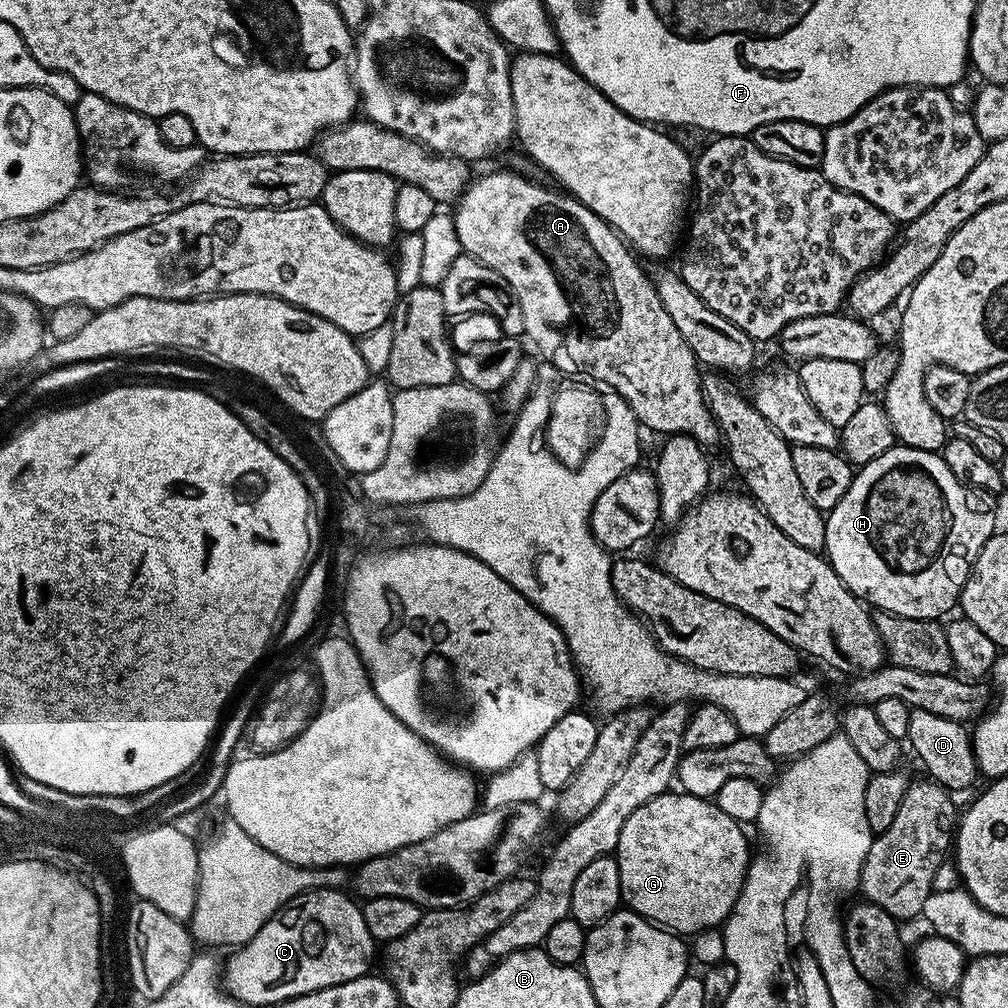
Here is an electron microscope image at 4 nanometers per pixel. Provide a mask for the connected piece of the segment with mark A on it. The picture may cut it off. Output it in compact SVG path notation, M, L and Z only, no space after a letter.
M511 170L492 172L489 176L482 177L481 180L473 179L455 205L456 210L454 208L458 241L461 243L463 251L476 260L480 260L486 266L490 266L512 288L512 293L516 295L517 302L522 306L524 336L527 339L532 339L533 346L559 371L572 374L580 370L576 368L584 367L588 371L585 373L591 379L609 384L628 403L630 410L634 410L637 421L647 431L649 428L652 432L693 436L698 443L705 446L711 446L715 440L717 443L721 439L720 427L716 424L716 417L708 409L707 400L704 399L701 365L698 363L696 355L690 350L690 346L686 346L682 334L678 334L678 329L674 327L674 321L670 319L670 314L666 314L666 306L662 306L662 298L658 298L649 273L640 269L639 262L641 263L641 261L634 255L633 249L625 243L615 228L609 226L602 218L598 218L598 214L590 211L585 204L580 204L563 191L551 192L550 189L535 184L536 182L535 179L521 176L519 172Z

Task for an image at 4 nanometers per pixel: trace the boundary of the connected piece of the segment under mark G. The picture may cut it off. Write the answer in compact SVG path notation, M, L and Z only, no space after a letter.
M669 790L662 793L658 798L650 798L630 818L626 818L626 826L622 826L622 834L618 838L618 846L614 853L614 859L620 871L620 894L623 903L645 920L651 920L654 924L659 924L662 928L667 928L670 932L677 934L695 934L704 932L708 928L720 928L724 921L732 912L736 900L740 897L740 891L744 885L744 879L748 873L750 863L750 851L748 852L748 840L744 837L745 829L730 814L722 814L722 810L711 799L702 796L692 796L683 790Z

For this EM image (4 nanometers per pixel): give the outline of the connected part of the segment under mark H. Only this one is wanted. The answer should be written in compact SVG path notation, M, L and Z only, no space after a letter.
M897 443L896 447L886 450L886 454L882 454L882 458L874 458L874 462L859 465L858 471L850 482L850 490L846 490L846 494L842 494L842 502L838 502L838 506L834 506L831 512L827 513L826 542L824 543L826 559L838 574L838 578L842 578L845 586L854 595L867 601L873 609L915 620L940 620L949 615L947 612L951 608L957 607L960 591L963 590L964 583L968 581L972 566L976 563L982 546L986 546L992 533L997 531L996 500L997 497L991 492L984 492L981 488L969 488L968 485L963 484L952 473L950 466L946 466L943 455L927 452L921 448L908 448L905 444Z

